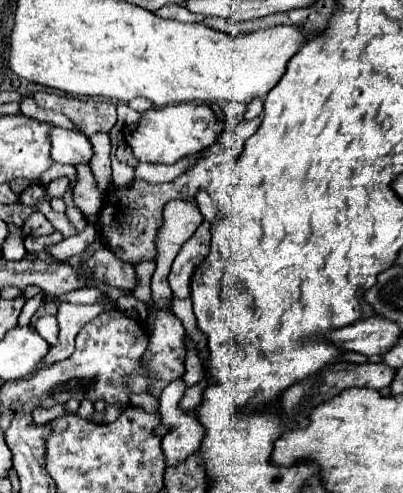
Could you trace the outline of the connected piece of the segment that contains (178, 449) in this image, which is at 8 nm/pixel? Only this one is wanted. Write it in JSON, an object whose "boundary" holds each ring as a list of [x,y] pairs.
{"boundary":[[[182,376],[174,382],[174,384],[168,384],[164,390],[162,390],[162,396],[160,396],[160,418],[162,418],[162,426],[168,428],[166,436],[162,438],[162,450],[166,454],[166,466],[172,466],[172,464],[178,464],[182,462],[186,456],[198,452],[200,448],[200,442],[202,442],[202,436],[204,436],[204,430],[202,426],[198,424],[196,418],[192,418],[190,412],[182,412],[178,408],[178,402],[180,398],[184,396],[186,392],[186,382],[182,380]]]}

